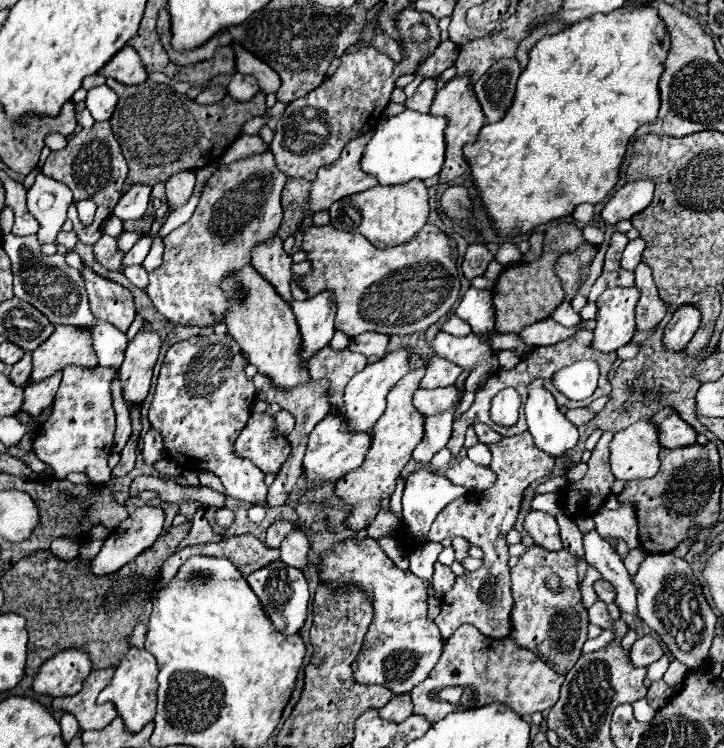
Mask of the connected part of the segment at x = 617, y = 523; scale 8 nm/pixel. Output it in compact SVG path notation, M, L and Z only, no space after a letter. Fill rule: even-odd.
M623 504L619 510L607 510L601 508L597 514L593 514L595 520L595 530L603 538L621 538L625 542L631 542L631 548L639 546L637 538L637 518L635 512ZM631 512L631 516L629 516Z

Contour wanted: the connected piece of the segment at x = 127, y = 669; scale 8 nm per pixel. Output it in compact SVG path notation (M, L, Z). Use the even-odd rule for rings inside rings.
M133 646L117 666L111 684L97 698L99 704L107 700L115 704L119 716L125 720L125 726L131 732L137 732L147 722L151 722L155 718L155 708L157 708L157 660L153 660L153 654L145 652L145 648Z

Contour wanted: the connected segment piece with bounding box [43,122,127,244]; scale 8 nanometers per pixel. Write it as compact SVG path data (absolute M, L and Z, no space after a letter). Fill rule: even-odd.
M95 122L91 128L83 128L69 140L63 150L55 150L47 156L43 164L43 174L67 184L73 192L73 204L69 206L69 220L73 222L73 230L77 232L79 240L85 244L95 244L101 238L101 222L111 216L117 200L121 198L121 186L127 176L127 162L121 154L121 148L113 136L109 122ZM93 200L97 204L95 218L89 226L85 226L77 216L77 202Z

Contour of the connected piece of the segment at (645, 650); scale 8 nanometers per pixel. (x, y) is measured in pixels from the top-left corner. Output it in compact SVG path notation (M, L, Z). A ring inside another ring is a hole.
M643 636L643 638L639 638L633 644L629 656L631 656L631 662L635 666L647 666L647 664L659 660L663 656L663 648L661 648L659 638L655 638L655 636Z

